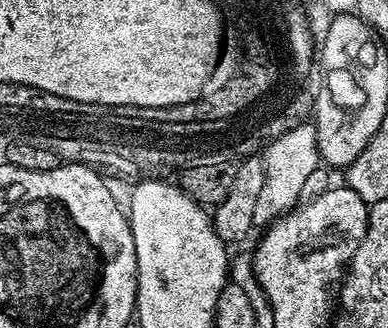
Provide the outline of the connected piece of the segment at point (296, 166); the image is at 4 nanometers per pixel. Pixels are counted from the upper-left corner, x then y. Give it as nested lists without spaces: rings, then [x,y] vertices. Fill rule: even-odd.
[[[309,122],[295,126],[289,133],[283,133],[276,139],[267,141],[268,149],[262,152],[264,177],[262,190],[258,193],[258,202],[254,206],[254,225],[267,226],[284,216],[301,203],[302,185],[321,163],[320,151],[316,142],[316,125]]]

